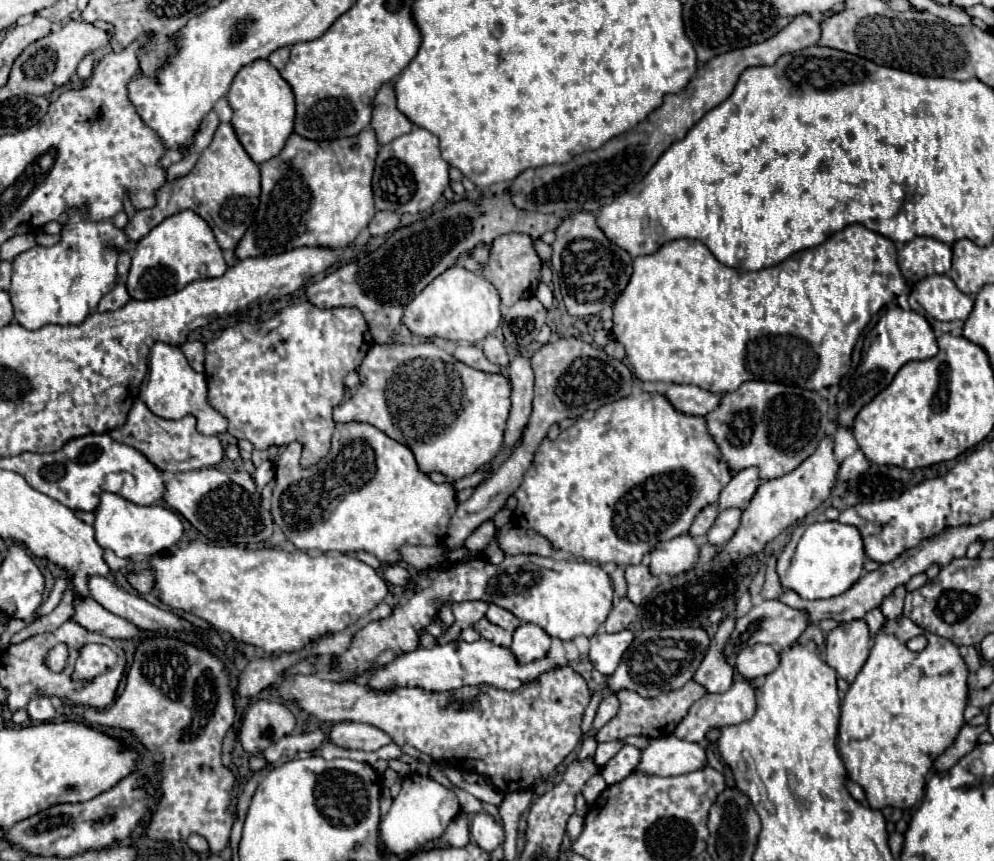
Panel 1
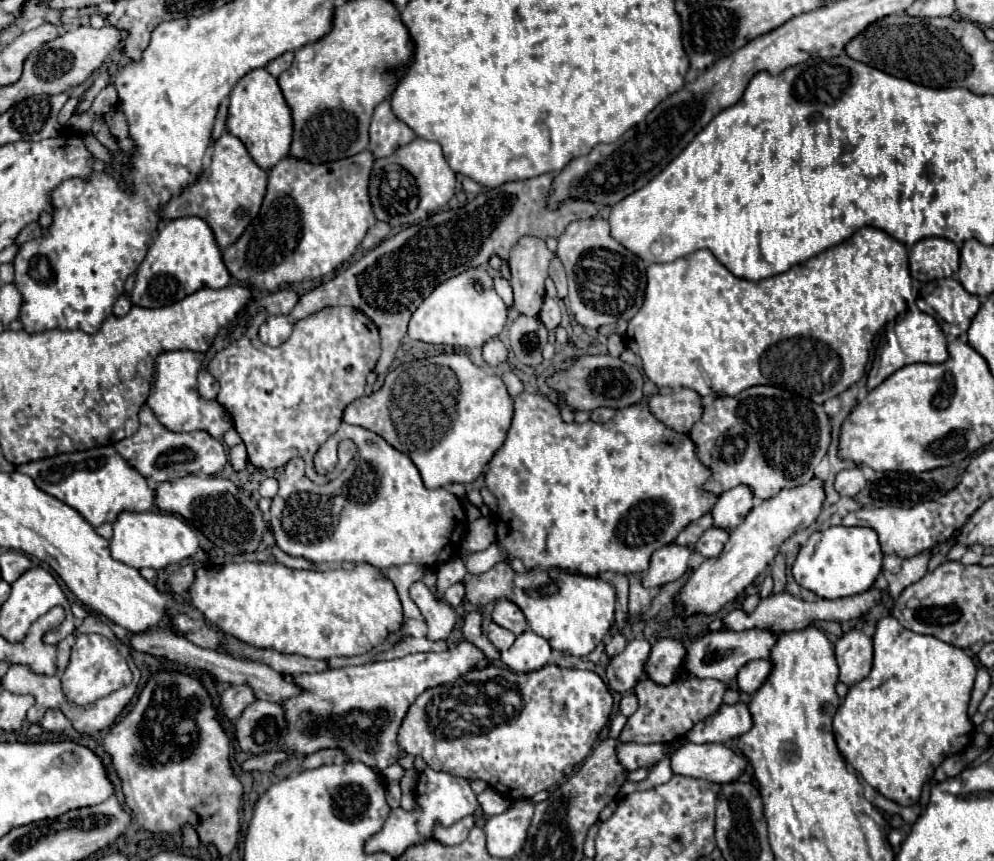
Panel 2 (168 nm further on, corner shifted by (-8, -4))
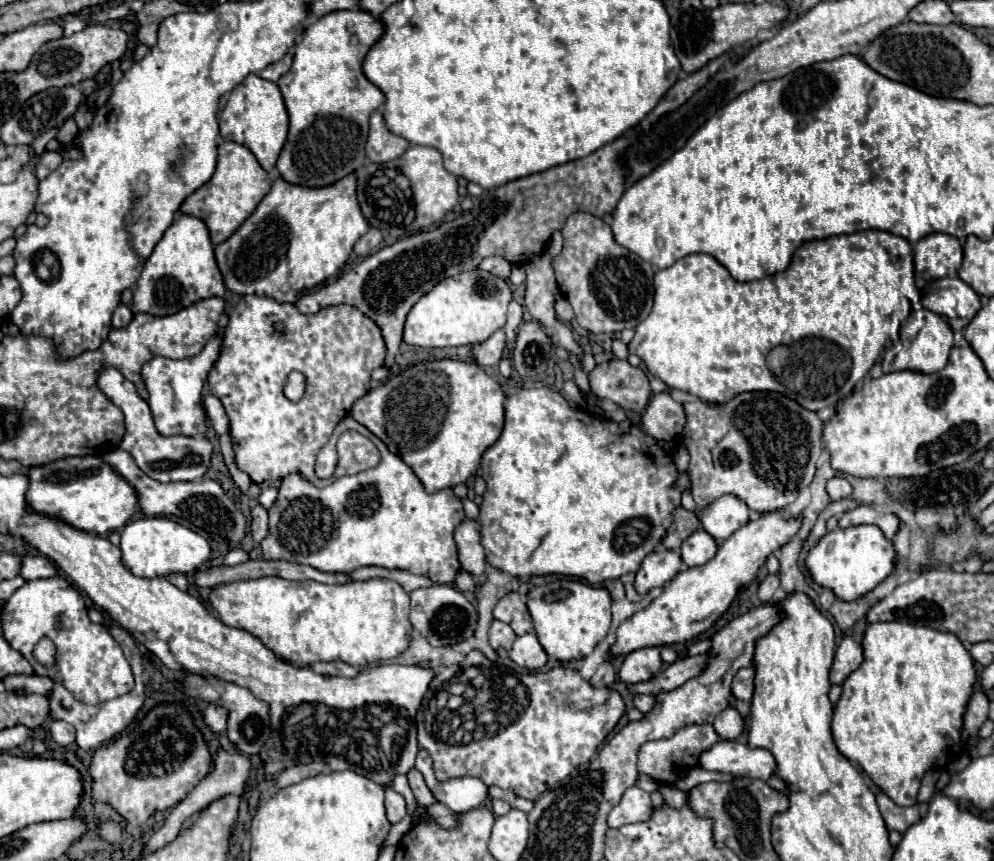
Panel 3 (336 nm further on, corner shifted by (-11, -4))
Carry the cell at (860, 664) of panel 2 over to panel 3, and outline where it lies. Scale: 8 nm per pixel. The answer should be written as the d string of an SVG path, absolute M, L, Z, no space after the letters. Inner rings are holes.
M844 637L836 649L834 665L830 671L830 681L842 683L848 677L848 673L852 673L852 669L860 667L860 661L864 661L862 645L856 643L852 637Z

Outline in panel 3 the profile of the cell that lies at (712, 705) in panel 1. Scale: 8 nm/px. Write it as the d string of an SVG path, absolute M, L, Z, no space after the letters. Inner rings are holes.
M728 707L720 715L716 715L712 725L720 739L736 739L744 731L744 719L734 707Z

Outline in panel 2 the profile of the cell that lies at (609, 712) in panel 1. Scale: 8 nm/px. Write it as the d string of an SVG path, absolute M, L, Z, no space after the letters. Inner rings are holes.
M629 693L629 695L623 695L623 699L621 699L621 705L619 705L619 709L621 709L621 713L623 715L633 715L635 711L637 711L637 707L639 707L639 701L637 701L637 695L635 693Z

